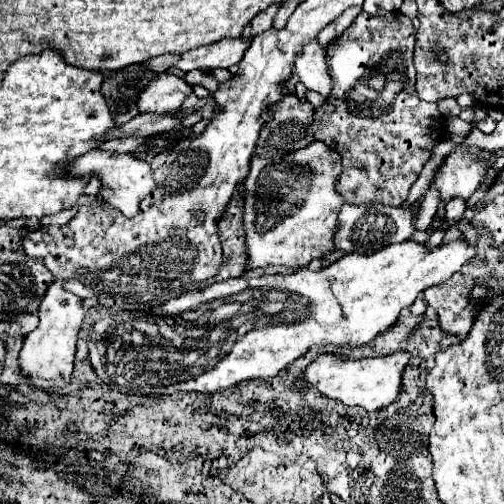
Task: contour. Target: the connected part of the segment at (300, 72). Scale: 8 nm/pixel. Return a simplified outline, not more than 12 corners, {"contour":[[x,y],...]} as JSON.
{"contour":[[318,41],[304,47],[294,73],[306,89],[324,97],[332,77]]}

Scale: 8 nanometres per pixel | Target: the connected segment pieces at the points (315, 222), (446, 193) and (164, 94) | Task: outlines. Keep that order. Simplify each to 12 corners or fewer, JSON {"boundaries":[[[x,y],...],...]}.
{"boundaries":[[[318,141],[252,159],[248,271],[336,249],[340,155]],[[452,151],[434,173],[442,201],[468,199],[488,163]],[[176,75],[152,79],[140,93],[138,113],[178,111],[190,85]]]}

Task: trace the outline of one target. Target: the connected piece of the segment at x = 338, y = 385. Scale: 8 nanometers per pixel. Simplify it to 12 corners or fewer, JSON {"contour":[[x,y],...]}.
{"contour":[[410,353],[318,355],[296,379],[372,413],[398,397]]}

